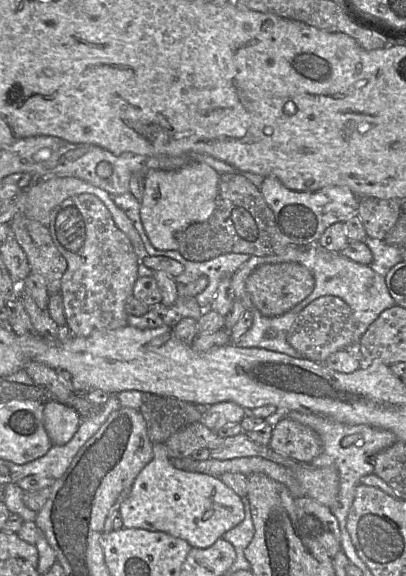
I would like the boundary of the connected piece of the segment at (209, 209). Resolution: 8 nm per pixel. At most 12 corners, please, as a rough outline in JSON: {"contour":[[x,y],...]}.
{"contour":[[203,162],[144,176],[140,217],[151,244],[214,212],[220,175]]}

